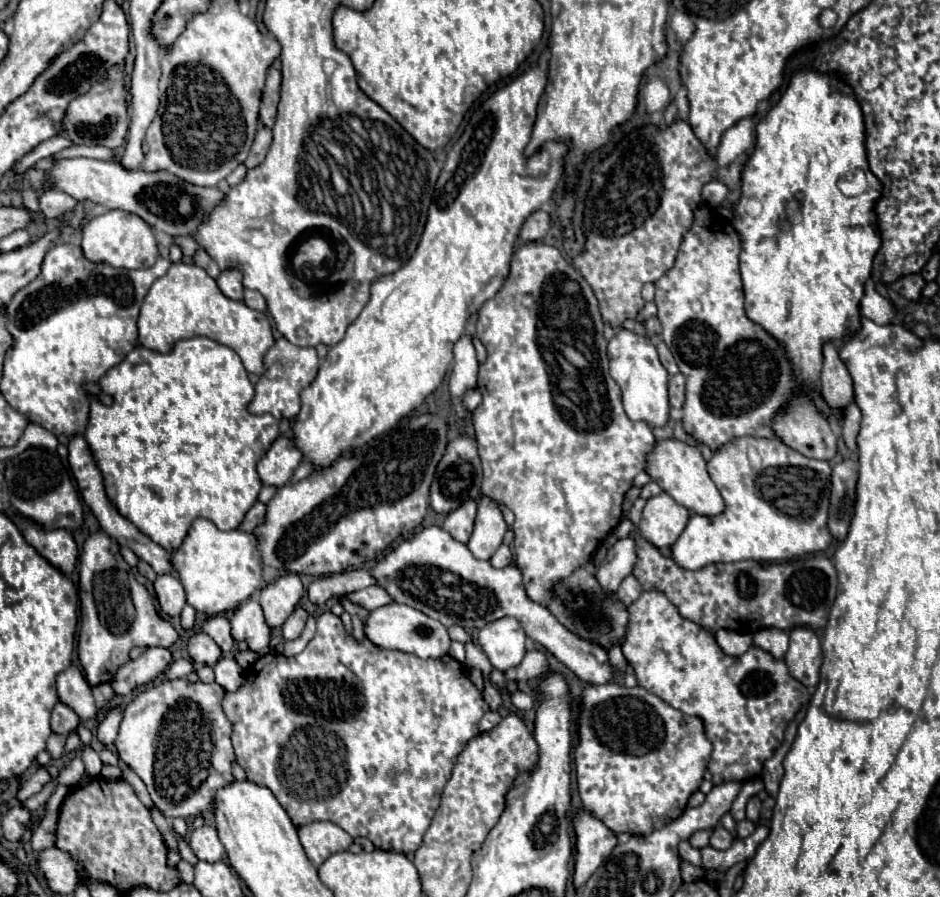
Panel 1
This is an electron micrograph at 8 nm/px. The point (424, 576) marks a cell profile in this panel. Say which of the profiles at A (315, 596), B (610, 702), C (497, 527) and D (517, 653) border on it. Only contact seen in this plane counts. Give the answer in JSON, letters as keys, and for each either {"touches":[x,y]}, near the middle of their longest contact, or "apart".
{"A":{"touches":[371,575]},"B":{"touches":[603,683]},"C":{"touches":[473,554]},"D":{"touches":[507,616]}}

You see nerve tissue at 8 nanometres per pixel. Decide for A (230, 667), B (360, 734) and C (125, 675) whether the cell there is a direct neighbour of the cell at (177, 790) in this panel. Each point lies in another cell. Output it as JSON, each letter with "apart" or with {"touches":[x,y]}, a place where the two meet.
{"A":{"touches":[220,686]},"B":{"touches":[230,726]},"C":{"touches":[154,682]}}

